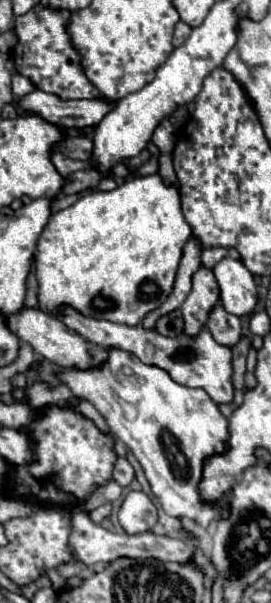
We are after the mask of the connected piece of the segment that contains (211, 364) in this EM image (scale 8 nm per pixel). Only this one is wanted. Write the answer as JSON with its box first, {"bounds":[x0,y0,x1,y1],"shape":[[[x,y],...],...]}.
{"bounds":[61,308,235,404],"shape":[[[61,308],[61,320],[65,322],[65,326],[69,326],[71,330],[79,332],[81,336],[85,336],[87,340],[91,340],[99,346],[131,352],[143,364],[153,364],[153,366],[169,372],[169,376],[181,386],[203,388],[215,404],[229,404],[233,400],[235,390],[233,390],[233,382],[231,382],[231,376],[233,376],[231,348],[217,344],[207,328],[203,328],[195,336],[177,334],[177,336],[169,338],[169,336],[161,336],[155,330],[147,330],[141,324],[127,326],[127,324],[113,324],[109,320],[93,320],[93,318],[87,318],[87,316],[75,312],[73,308]]]}

